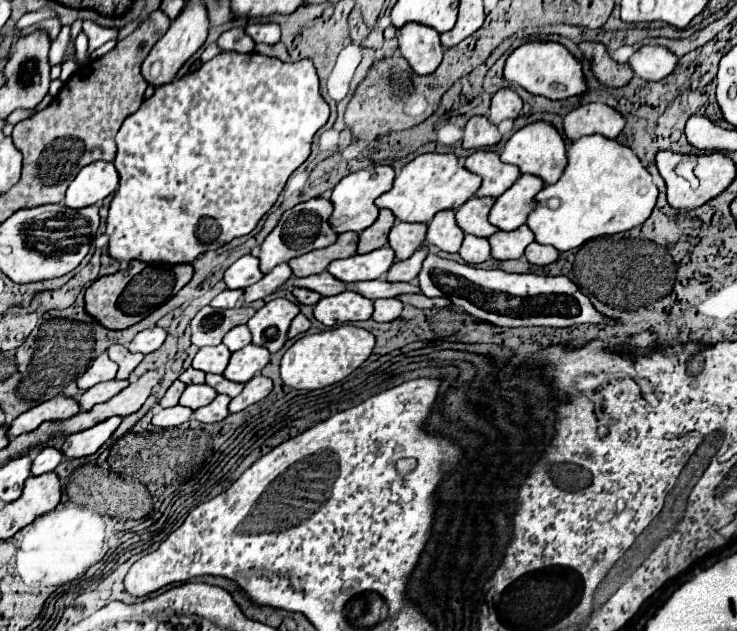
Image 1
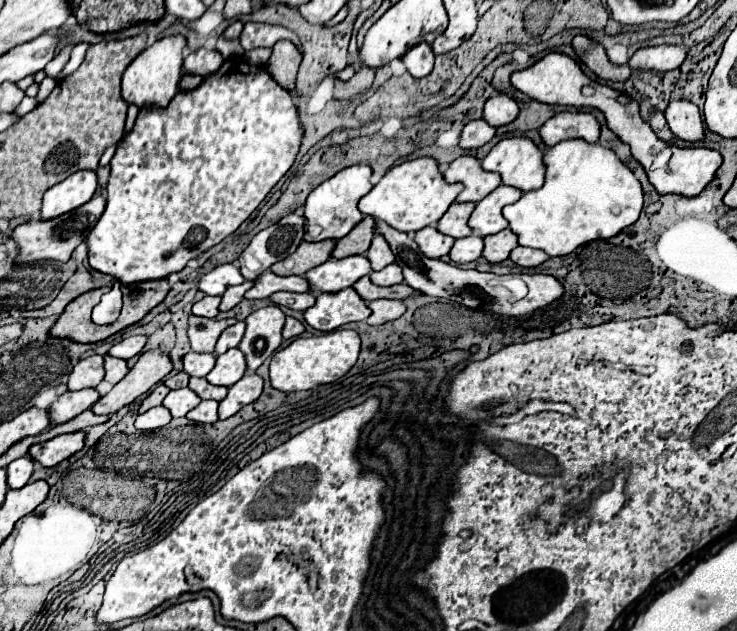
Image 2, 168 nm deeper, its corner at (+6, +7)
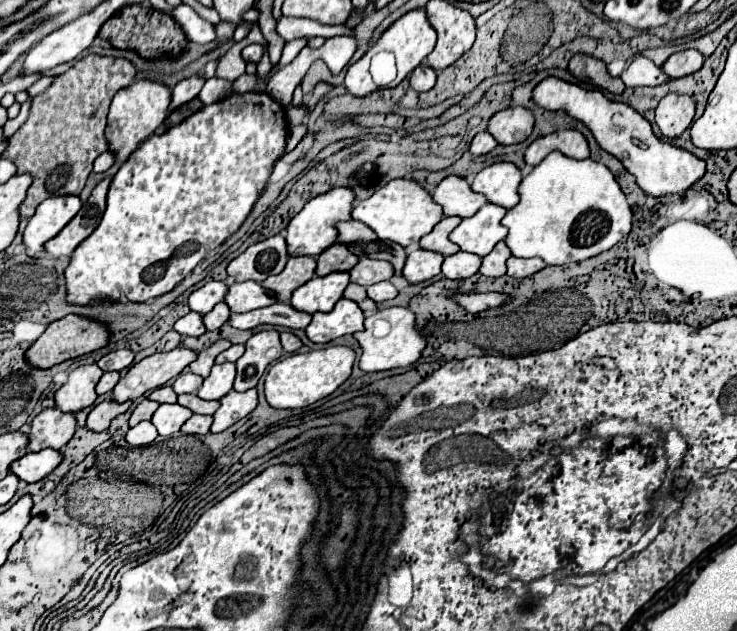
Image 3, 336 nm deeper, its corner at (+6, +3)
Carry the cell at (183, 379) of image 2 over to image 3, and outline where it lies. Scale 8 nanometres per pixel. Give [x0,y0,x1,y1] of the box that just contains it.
[149,386,177,402]

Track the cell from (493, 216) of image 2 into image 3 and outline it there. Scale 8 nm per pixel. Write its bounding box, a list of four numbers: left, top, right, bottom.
[449,204,507,256]

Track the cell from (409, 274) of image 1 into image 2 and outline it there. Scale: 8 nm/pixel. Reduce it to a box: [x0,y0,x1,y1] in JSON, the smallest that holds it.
[369,264,403,286]

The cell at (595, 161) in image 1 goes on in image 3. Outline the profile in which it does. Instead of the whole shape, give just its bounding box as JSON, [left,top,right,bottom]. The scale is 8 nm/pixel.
[503,150,633,266]

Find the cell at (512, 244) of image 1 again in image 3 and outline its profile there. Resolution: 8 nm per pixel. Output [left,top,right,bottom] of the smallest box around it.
[479,242,511,278]

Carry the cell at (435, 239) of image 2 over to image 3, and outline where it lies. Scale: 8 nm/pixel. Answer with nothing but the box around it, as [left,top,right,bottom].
[403,248,443,284]

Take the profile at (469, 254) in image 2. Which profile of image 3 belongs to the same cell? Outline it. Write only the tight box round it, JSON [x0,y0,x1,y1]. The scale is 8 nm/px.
[443,250,481,278]

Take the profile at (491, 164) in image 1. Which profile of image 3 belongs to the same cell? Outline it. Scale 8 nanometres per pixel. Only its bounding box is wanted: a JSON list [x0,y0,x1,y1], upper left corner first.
[433,176,487,218]

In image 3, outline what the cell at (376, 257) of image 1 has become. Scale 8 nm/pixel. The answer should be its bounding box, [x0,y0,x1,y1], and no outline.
[291,272,349,314]

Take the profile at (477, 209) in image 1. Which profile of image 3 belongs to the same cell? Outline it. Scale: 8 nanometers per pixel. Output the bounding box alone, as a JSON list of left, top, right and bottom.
[419,216,461,256]

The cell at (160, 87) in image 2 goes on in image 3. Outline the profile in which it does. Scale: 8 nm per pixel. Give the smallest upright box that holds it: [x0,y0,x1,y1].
[107,78,171,162]

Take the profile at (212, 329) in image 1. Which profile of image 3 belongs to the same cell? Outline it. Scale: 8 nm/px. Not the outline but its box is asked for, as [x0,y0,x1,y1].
[189,338,231,376]

